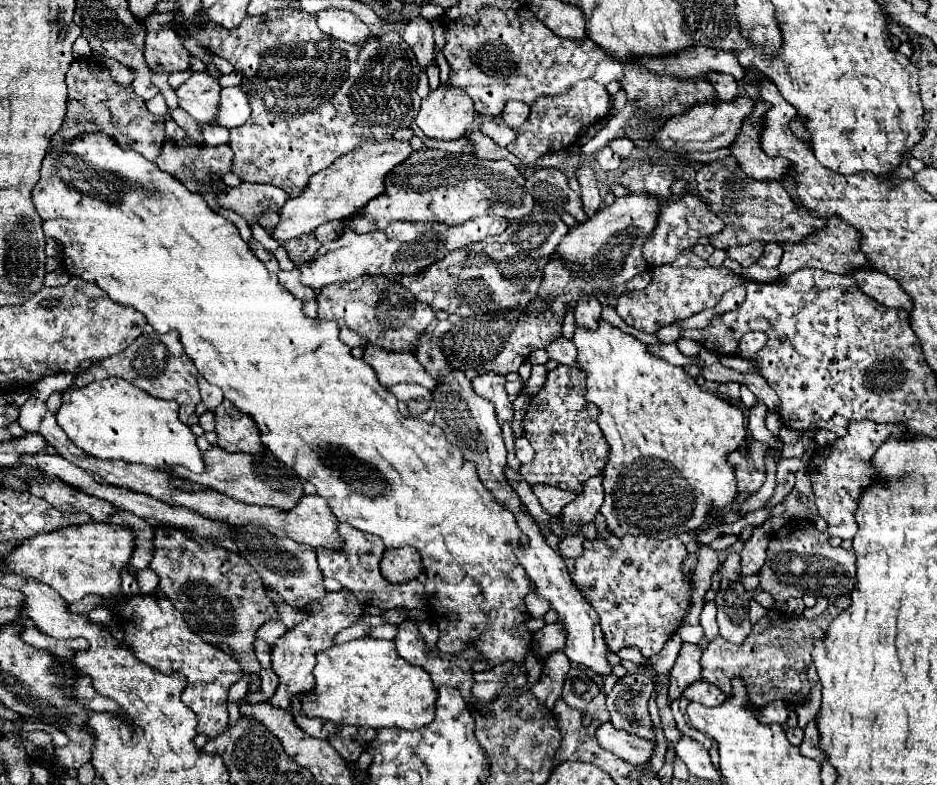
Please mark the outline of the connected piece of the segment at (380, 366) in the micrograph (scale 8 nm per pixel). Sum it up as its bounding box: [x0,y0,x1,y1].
[363,346,437,392]

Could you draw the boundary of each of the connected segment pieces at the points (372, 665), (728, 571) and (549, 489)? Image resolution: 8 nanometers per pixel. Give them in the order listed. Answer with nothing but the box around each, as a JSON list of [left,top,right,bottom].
[[303,638,437,730],[705,552,739,602],[533,486,575,516]]

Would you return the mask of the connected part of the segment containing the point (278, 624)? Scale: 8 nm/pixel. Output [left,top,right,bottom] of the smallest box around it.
[257,620,287,646]

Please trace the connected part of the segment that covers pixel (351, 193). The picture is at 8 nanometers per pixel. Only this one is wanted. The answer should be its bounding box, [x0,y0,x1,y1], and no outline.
[273,140,413,244]

